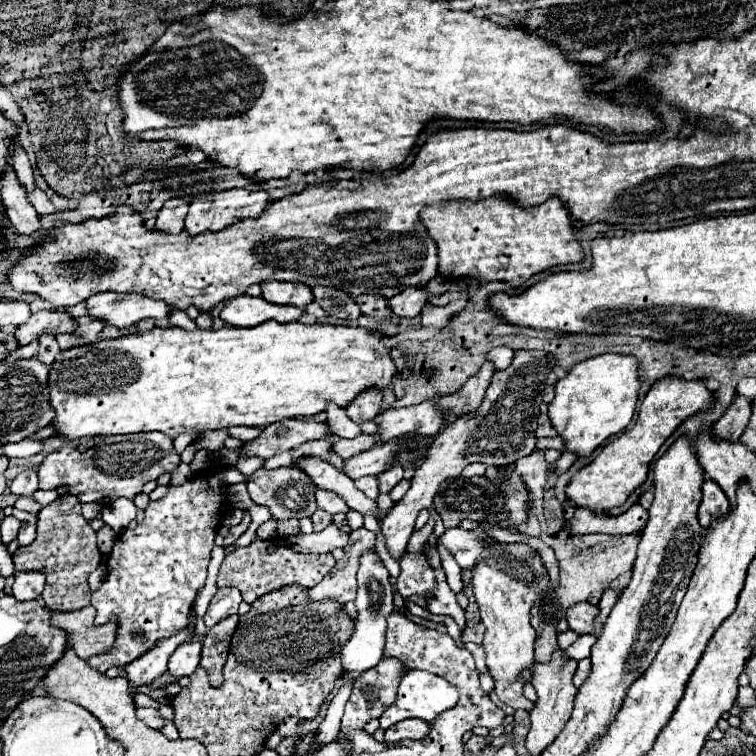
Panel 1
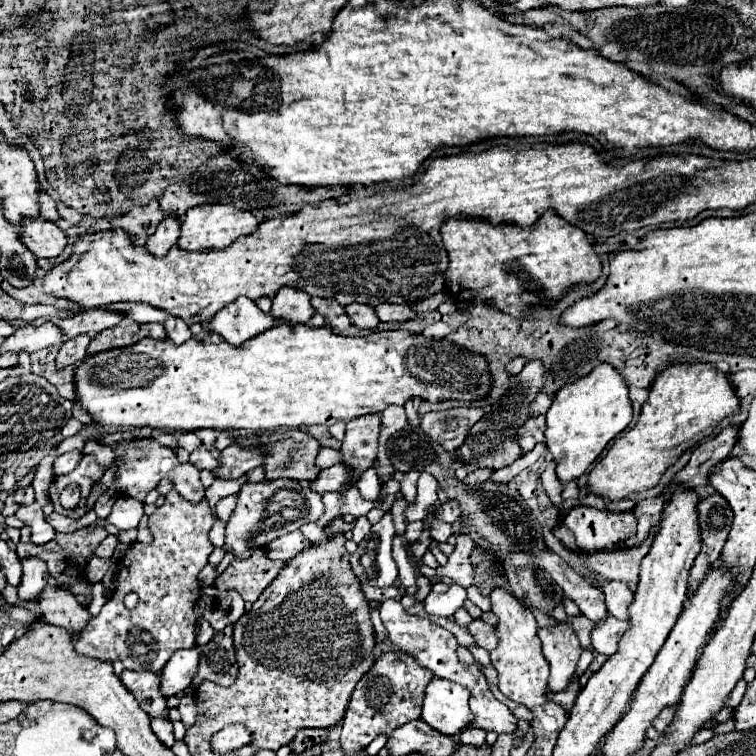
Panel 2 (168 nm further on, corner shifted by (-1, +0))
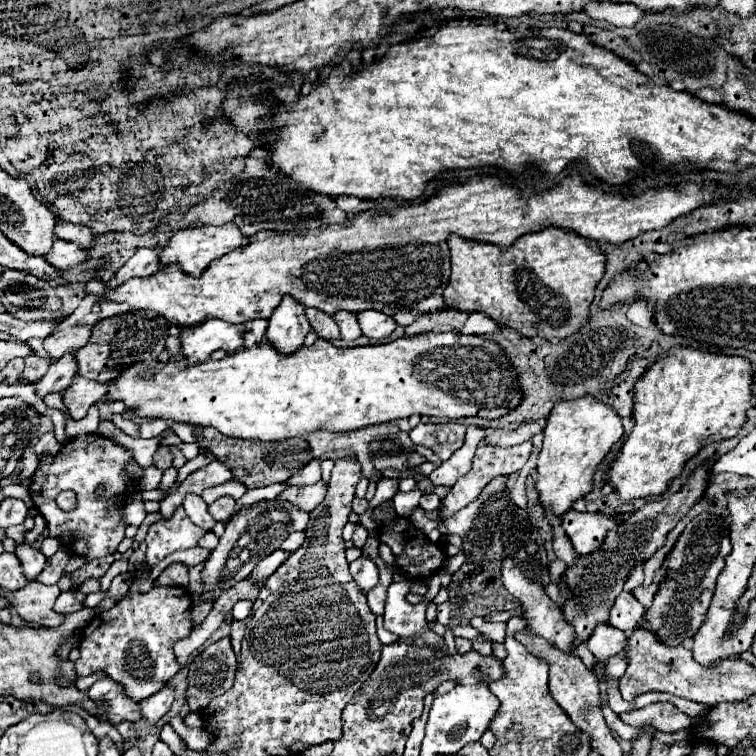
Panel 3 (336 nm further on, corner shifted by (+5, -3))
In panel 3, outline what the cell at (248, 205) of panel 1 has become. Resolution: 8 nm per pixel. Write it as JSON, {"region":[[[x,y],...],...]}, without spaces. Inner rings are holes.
{"region":[[[201,224],[201,226],[193,226],[193,228],[185,228],[175,232],[175,236],[171,236],[167,248],[161,250],[161,264],[171,264],[177,262],[181,266],[183,272],[191,274],[191,276],[199,276],[203,272],[203,268],[209,266],[211,260],[221,258],[223,254],[239,248],[245,244],[245,236],[239,232],[237,224],[223,224],[223,226],[209,226],[209,224]]]}

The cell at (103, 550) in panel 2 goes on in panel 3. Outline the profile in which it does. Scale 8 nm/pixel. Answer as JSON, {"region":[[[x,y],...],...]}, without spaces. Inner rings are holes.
{"region":[[[107,554],[107,556],[103,556],[103,558],[95,558],[95,560],[89,560],[85,566],[81,566],[77,572],[73,572],[73,578],[75,578],[75,586],[73,588],[77,588],[83,580],[87,580],[87,578],[101,578],[105,572],[107,572],[107,568],[111,566],[111,562],[113,562],[113,556],[111,554]]]}

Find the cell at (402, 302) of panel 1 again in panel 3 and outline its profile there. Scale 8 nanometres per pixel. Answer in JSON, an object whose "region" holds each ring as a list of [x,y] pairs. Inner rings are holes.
{"region":[[[377,310],[359,312],[357,320],[363,330],[363,336],[367,336],[367,338],[385,338],[397,328],[397,322],[393,320],[393,316],[387,316]]]}

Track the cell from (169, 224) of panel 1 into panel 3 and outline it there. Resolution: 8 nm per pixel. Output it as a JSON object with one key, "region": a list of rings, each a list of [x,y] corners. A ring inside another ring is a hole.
{"region":[[[139,248],[119,270],[117,274],[109,280],[109,286],[119,286],[129,278],[135,276],[151,276],[157,270],[161,270],[159,262],[159,248]]]}

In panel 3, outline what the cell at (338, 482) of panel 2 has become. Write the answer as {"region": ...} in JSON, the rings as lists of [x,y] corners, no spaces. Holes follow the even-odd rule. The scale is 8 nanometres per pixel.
{"region":[[[323,480],[311,484],[311,486],[291,486],[285,492],[279,494],[281,500],[289,500],[297,508],[303,508],[305,512],[311,512],[327,494],[327,484]]]}

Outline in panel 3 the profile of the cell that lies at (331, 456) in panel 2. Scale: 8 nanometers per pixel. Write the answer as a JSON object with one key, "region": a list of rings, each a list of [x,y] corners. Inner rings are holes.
{"region":[[[315,458],[305,468],[295,472],[295,476],[291,476],[287,480],[287,484],[291,484],[291,486],[305,486],[305,484],[315,484],[317,480],[321,480],[321,462]]]}

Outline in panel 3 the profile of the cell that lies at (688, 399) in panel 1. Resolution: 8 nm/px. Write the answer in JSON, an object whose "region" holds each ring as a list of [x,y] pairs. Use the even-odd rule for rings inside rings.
{"region":[[[671,348],[663,358],[659,358],[635,384],[635,426],[629,438],[623,442],[621,454],[607,468],[607,484],[619,494],[619,500],[645,498],[653,494],[663,494],[669,480],[681,474],[683,464],[695,456],[705,444],[735,436],[745,424],[747,410],[753,406],[753,372],[749,370],[749,360],[741,356],[721,356],[691,348]]]}

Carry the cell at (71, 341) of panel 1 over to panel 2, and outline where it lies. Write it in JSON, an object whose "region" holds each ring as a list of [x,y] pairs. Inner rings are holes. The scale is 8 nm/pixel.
{"region":[[[79,335],[75,339],[69,339],[63,343],[59,355],[57,355],[57,371],[65,369],[67,365],[77,365],[85,359],[87,355],[87,345],[91,337],[89,335]]]}

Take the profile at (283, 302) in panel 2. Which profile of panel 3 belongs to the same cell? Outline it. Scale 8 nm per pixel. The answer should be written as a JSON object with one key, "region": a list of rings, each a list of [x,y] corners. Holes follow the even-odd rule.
{"region":[[[283,296],[267,326],[267,340],[283,354],[295,352],[311,330],[305,308],[291,296]]]}

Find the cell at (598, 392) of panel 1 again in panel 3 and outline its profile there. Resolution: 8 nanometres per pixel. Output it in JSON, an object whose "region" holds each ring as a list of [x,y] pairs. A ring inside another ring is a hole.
{"region":[[[585,394],[575,400],[557,402],[547,416],[543,430],[543,448],[537,462],[537,492],[543,506],[551,506],[557,516],[567,512],[571,504],[591,492],[593,472],[597,464],[605,458],[615,442],[623,436],[621,416],[605,402],[597,400],[593,394]]]}

